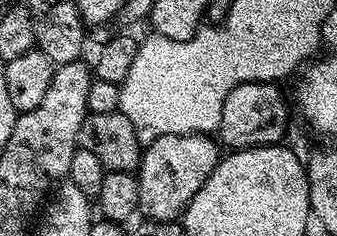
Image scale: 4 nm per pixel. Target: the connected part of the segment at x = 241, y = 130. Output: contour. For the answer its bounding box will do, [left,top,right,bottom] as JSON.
[216,81,288,150]

